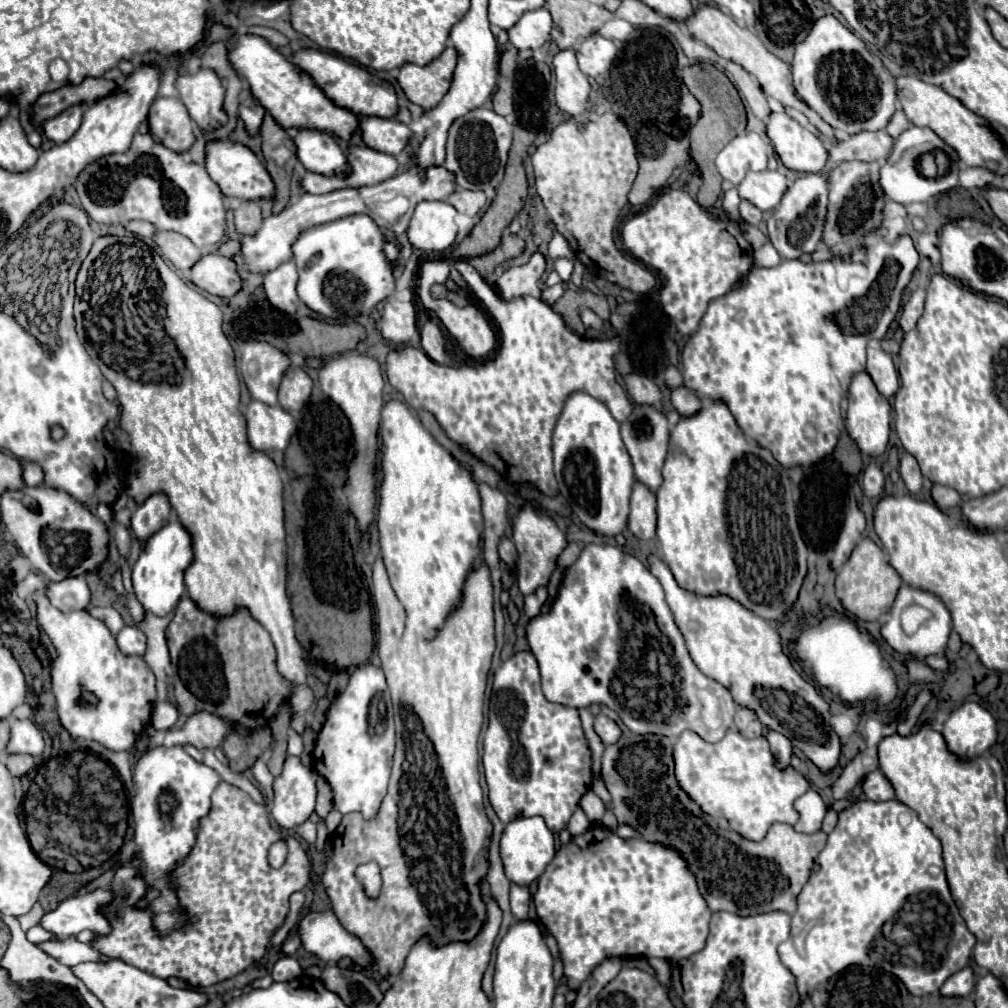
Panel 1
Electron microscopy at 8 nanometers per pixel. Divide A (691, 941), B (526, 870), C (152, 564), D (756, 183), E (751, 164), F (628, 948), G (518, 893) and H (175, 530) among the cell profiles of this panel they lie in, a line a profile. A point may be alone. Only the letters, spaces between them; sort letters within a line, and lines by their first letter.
A F
B
C H
D
E
G

